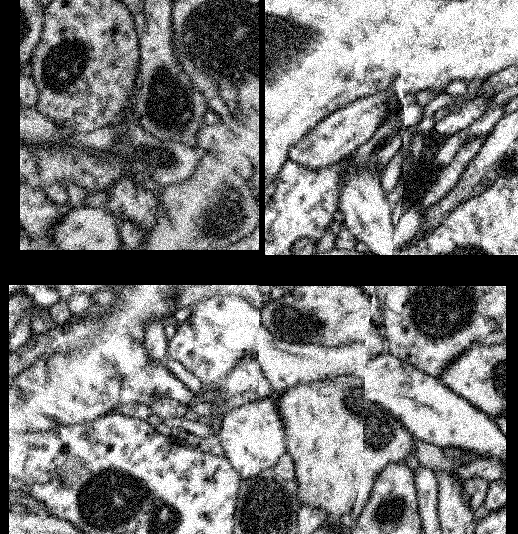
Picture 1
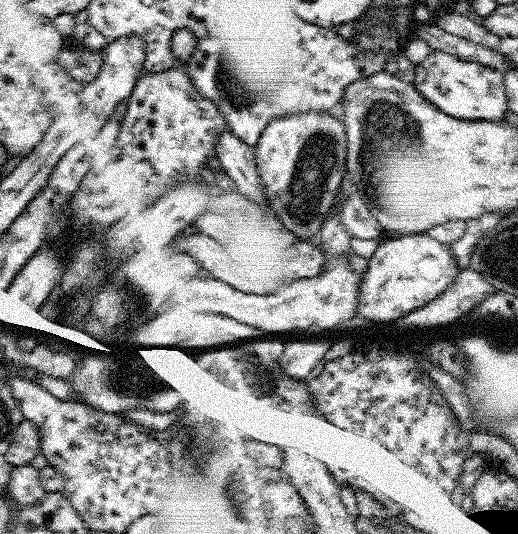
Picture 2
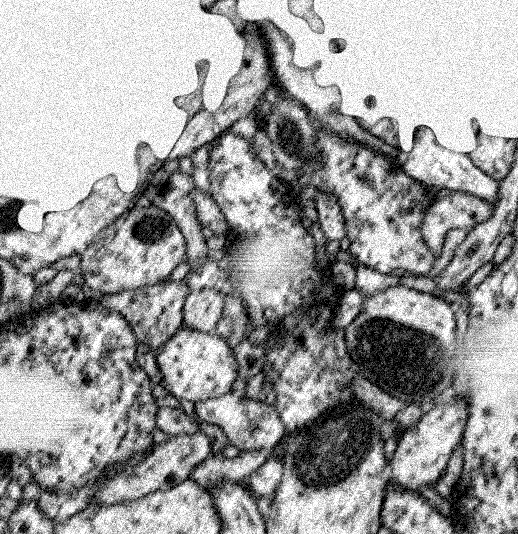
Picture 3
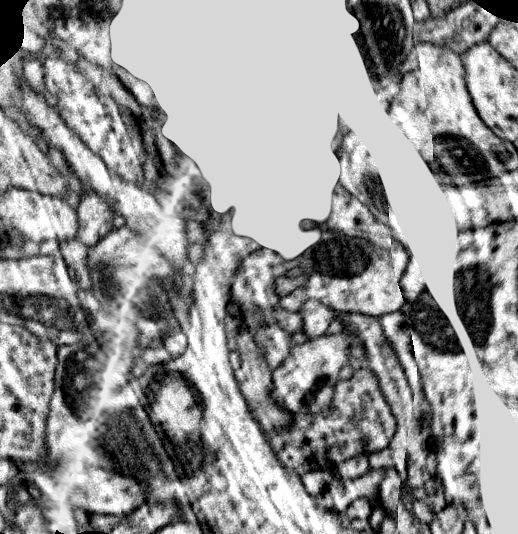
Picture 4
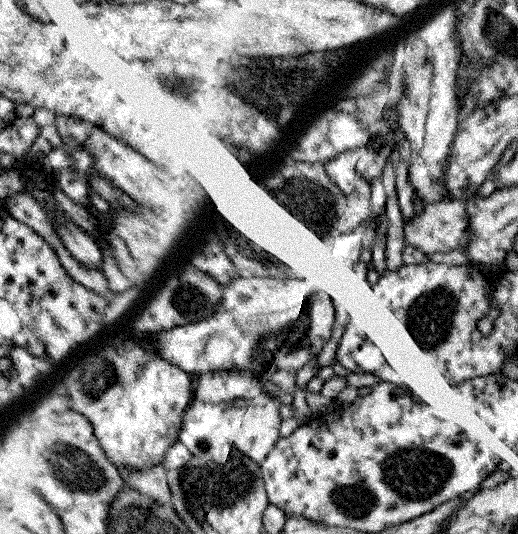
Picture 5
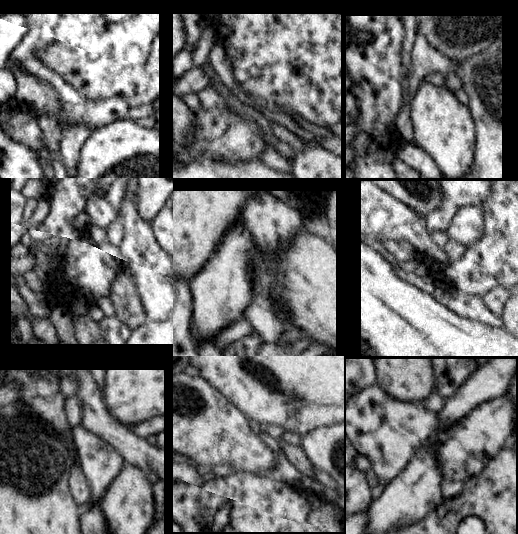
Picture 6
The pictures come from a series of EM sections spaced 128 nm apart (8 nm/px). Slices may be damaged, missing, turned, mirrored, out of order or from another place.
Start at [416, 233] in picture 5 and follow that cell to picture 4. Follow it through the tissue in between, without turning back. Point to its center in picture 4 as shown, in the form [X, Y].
[40, 218]

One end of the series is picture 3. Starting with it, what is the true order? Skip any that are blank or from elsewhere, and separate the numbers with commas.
3, 6, 2, 4, 1, 5

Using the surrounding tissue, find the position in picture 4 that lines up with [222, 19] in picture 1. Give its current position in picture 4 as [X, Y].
[115, 453]

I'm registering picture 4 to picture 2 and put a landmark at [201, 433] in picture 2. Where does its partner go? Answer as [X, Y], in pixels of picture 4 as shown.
[58, 302]

